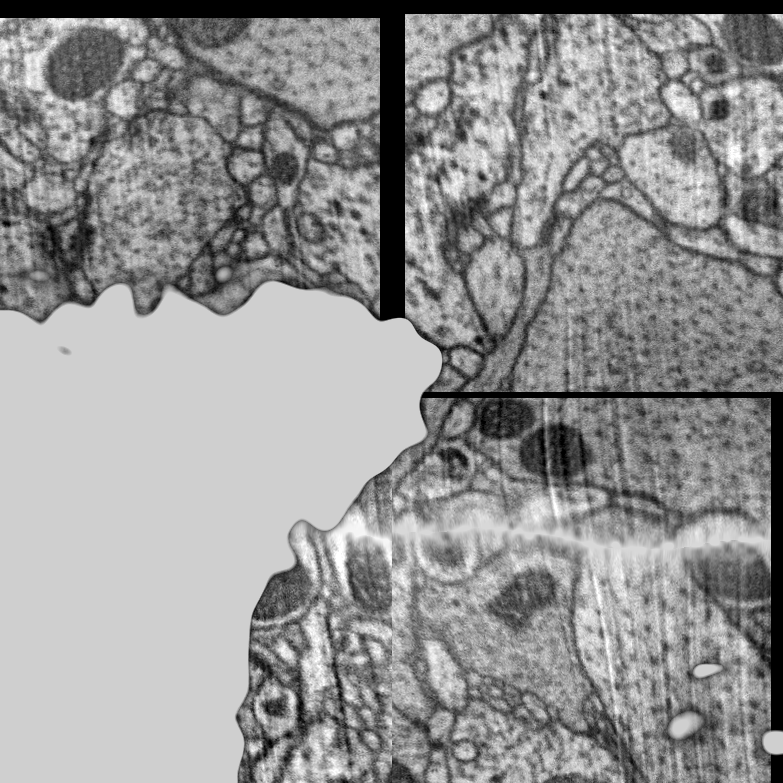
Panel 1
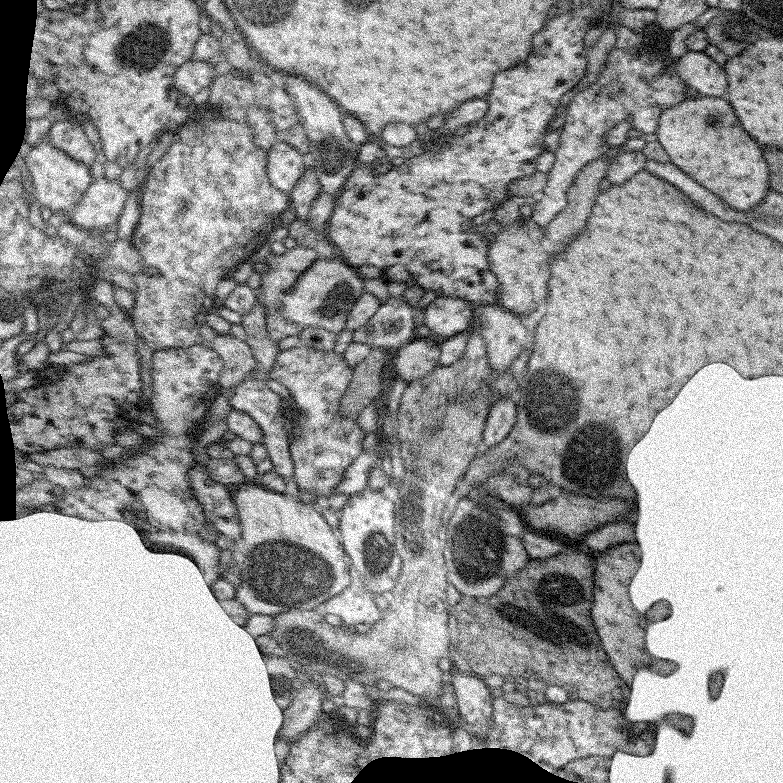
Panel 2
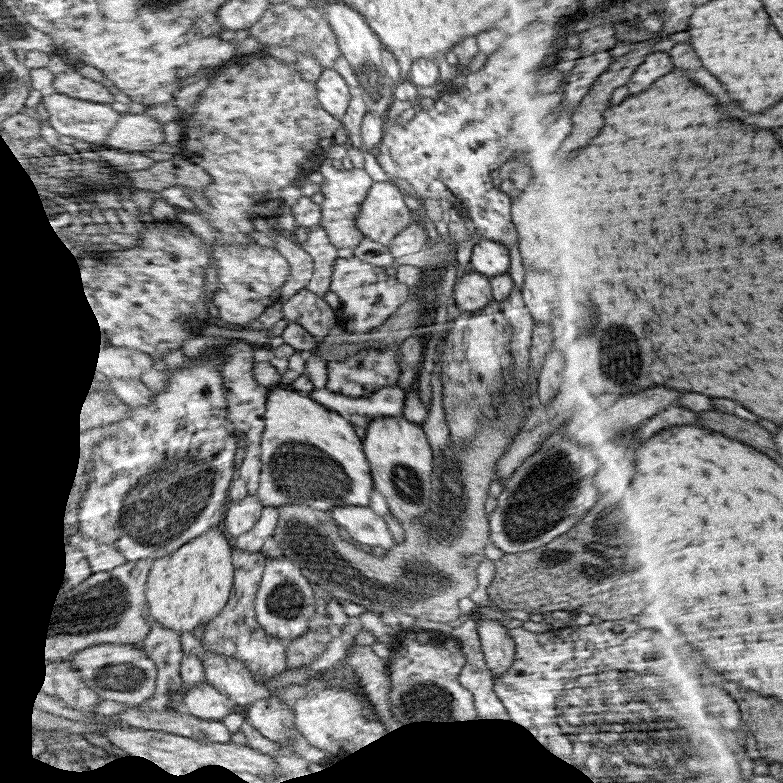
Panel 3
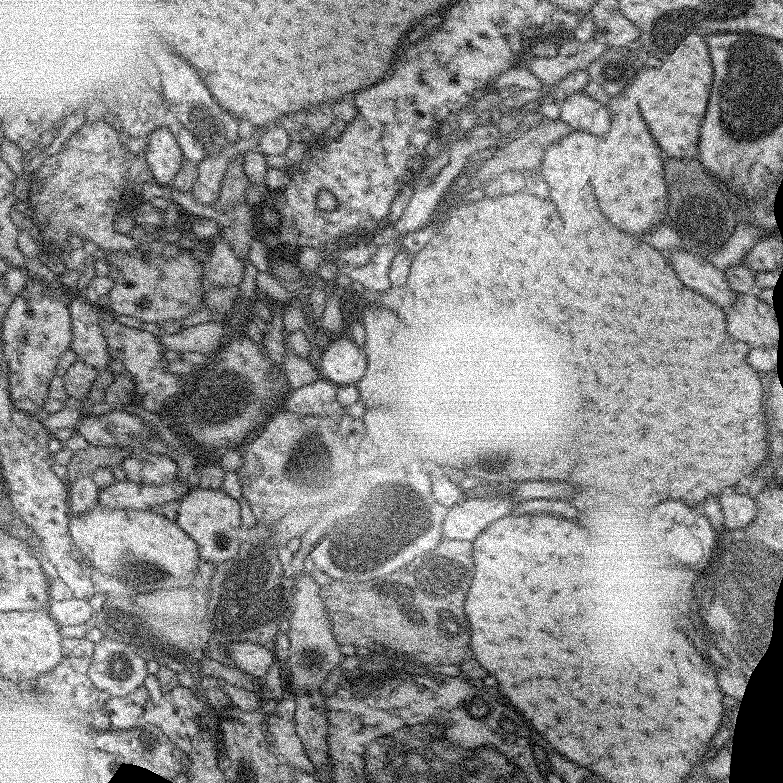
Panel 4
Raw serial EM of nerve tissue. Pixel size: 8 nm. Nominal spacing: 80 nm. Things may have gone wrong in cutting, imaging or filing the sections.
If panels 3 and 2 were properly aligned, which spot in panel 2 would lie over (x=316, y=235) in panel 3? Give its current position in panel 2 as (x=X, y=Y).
(x=250, y=325)

